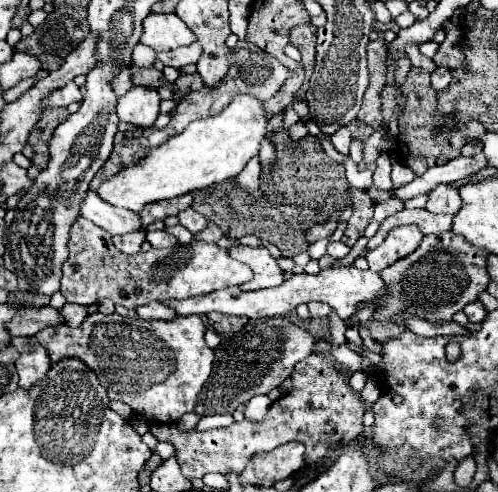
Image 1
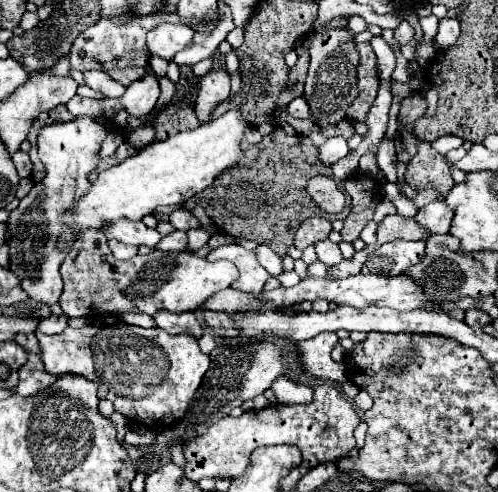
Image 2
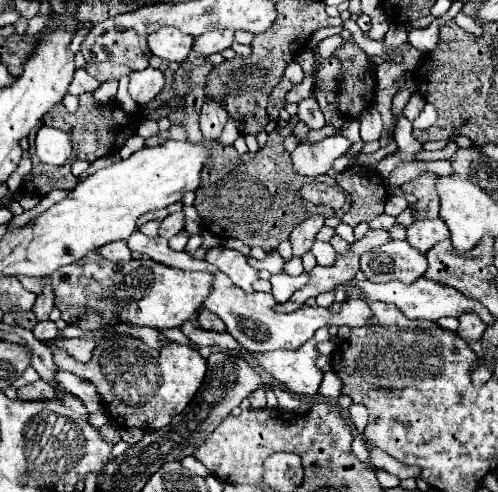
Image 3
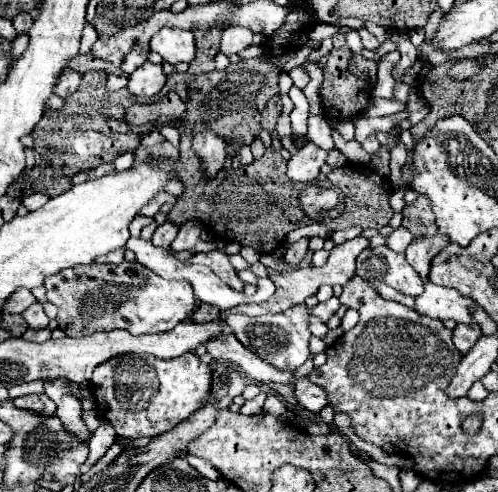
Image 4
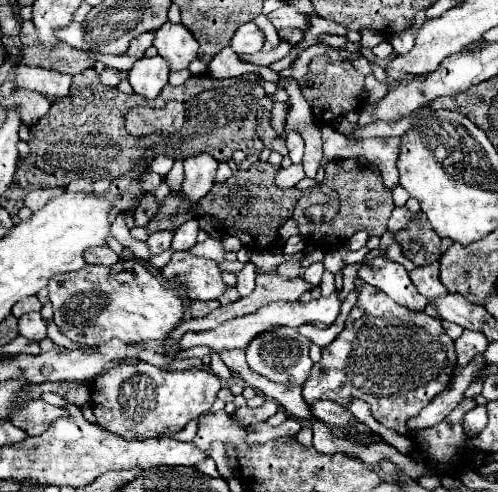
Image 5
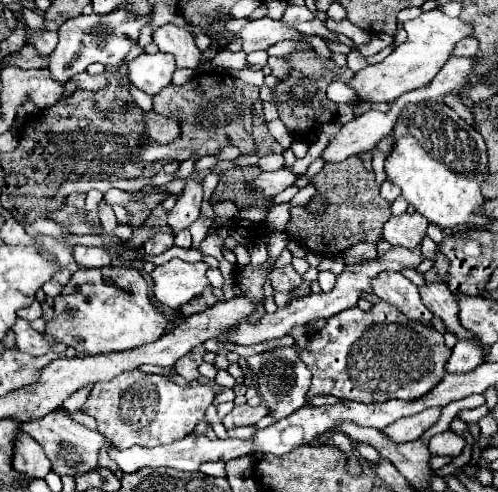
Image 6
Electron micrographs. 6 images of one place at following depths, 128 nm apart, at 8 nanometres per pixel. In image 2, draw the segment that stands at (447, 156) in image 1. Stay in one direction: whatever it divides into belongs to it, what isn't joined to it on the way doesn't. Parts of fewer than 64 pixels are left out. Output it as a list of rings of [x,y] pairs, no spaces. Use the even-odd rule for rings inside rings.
[[[412,94],[412,96],[402,100],[402,108],[400,108],[398,120],[404,122],[404,124],[414,126],[416,118],[420,118],[424,112],[426,112],[426,100],[420,94]],[[422,140],[418,142],[418,154],[412,158],[408,166],[406,182],[416,190],[426,190],[426,188],[438,190],[440,194],[438,200],[444,200],[448,188],[454,186],[446,158],[440,156],[430,146],[430,142],[422,142]]]

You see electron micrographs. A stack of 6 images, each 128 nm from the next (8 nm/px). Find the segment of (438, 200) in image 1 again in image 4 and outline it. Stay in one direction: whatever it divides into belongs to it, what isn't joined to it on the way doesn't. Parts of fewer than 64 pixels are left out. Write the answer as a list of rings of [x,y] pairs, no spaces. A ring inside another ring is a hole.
[[[434,234],[428,238],[420,238],[414,240],[408,248],[406,248],[406,260],[408,264],[418,272],[420,280],[428,282],[428,272],[430,272],[430,262],[432,258],[444,248],[448,246],[448,236],[444,234]]]

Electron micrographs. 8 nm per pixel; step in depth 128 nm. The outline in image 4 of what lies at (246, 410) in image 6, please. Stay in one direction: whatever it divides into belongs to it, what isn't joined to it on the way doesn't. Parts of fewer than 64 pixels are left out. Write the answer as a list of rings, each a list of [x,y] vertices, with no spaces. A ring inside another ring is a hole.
[[[270,394],[264,402],[264,414],[272,414],[272,416],[280,416],[282,412],[286,412],[286,404],[276,396],[276,394]]]

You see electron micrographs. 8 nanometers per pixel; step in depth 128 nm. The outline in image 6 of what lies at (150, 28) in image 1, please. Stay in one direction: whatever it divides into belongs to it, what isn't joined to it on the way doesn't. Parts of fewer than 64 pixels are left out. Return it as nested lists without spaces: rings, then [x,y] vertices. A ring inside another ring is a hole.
[[[166,24],[154,32],[154,42],[158,44],[160,52],[168,52],[176,58],[178,68],[198,68],[200,64],[200,50],[194,42],[194,36],[174,24]]]

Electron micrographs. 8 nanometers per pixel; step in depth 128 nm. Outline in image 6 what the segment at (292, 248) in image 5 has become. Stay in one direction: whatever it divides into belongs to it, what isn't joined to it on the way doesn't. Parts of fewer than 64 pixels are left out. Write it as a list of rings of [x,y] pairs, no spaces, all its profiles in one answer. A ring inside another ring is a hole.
[[[282,250],[282,254],[272,262],[264,262],[260,266],[252,266],[252,264],[236,266],[234,280],[236,280],[236,284],[240,284],[244,296],[252,296],[252,300],[262,300],[264,298],[262,286],[266,282],[266,272],[288,266],[290,260],[292,260],[292,254],[288,250]]]

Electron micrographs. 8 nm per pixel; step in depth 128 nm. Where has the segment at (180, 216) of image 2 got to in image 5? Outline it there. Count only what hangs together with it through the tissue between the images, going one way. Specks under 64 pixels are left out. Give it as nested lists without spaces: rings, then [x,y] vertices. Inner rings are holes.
[[[154,232],[148,236],[146,244],[148,244],[148,250],[150,254],[160,254],[164,250],[170,248],[170,242],[172,242],[172,232]]]

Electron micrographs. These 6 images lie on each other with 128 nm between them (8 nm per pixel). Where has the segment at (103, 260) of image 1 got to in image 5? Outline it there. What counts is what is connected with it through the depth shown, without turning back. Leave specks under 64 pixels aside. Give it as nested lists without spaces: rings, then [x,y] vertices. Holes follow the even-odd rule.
[[[122,260],[114,266],[86,264],[78,272],[54,276],[48,290],[58,330],[82,346],[100,346],[112,338],[124,344],[164,340],[184,312],[178,290],[164,284],[138,260]]]

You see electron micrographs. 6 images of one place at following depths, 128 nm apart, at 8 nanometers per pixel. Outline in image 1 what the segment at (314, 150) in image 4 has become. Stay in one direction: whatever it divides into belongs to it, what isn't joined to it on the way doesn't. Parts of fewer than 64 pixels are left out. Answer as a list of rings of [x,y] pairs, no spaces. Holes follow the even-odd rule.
[[[340,128],[336,134],[332,134],[332,146],[340,152],[340,154],[348,154],[348,146],[352,142],[350,130],[348,128]]]

